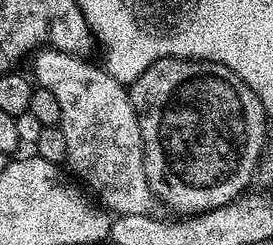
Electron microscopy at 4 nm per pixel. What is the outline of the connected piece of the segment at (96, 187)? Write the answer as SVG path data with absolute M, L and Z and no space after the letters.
M42 47L31 57L32 80L40 88L51 91L59 102L59 127L67 138L65 160L68 168L73 168L72 176L82 177L93 188L92 196L110 214L148 214L155 205L155 198L145 174L143 139L129 90L100 64L92 65L85 60L89 59L52 47Z

